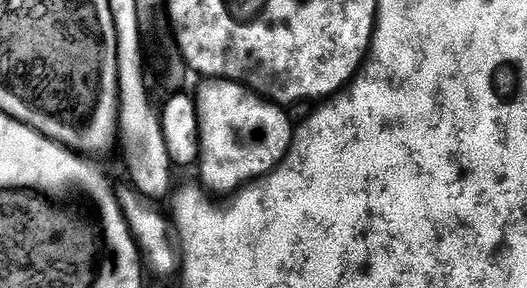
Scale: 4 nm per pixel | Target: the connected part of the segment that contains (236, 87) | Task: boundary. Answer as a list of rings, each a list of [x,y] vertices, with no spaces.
[[[208,78],[201,84],[204,85],[194,92],[200,123],[199,183],[209,193],[235,194],[245,185],[275,171],[284,161],[292,146],[294,124],[288,121],[284,113],[287,111],[281,105],[233,80]]]

